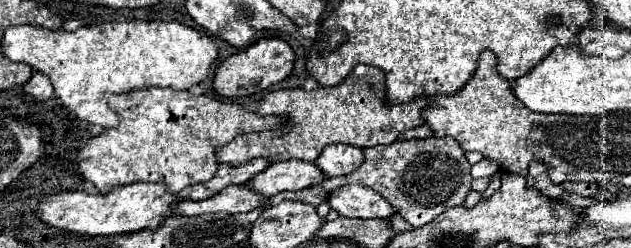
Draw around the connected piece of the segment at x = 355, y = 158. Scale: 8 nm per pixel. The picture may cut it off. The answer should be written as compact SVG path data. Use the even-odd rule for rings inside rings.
M338 143L324 147L324 151L314 163L324 177L336 177L336 175L352 173L354 169L360 167L362 161L364 161L364 153L360 147Z

